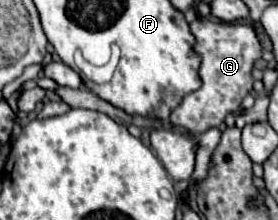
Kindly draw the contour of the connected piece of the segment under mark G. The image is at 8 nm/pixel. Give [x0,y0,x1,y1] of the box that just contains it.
[170,17,262,135]

